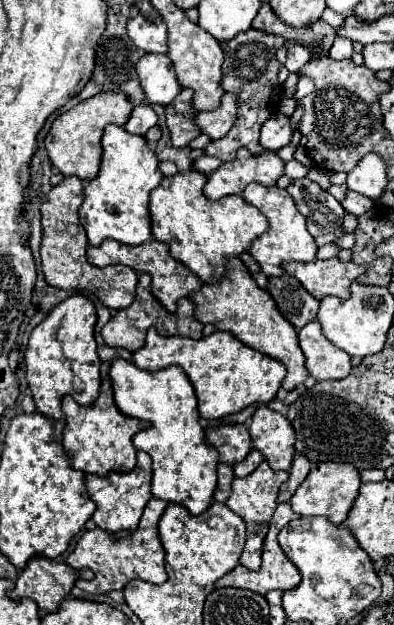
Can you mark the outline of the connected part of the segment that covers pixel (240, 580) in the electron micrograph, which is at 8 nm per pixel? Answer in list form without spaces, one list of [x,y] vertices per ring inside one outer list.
[[[278,504],[278,510],[276,510],[276,514],[274,514],[274,518],[272,518],[272,522],[270,522],[268,536],[266,536],[266,540],[264,540],[262,568],[260,568],[258,572],[254,572],[254,570],[248,570],[248,568],[244,568],[244,566],[236,566],[230,574],[226,574],[224,578],[220,578],[220,580],[216,582],[216,588],[224,588],[224,586],[246,588],[246,590],[258,592],[258,594],[262,594],[262,596],[268,594],[270,590],[284,590],[284,592],[286,592],[286,590],[296,588],[296,586],[300,584],[300,580],[302,580],[302,574],[300,574],[300,570],[288,560],[288,556],[282,554],[282,548],[280,548],[280,544],[278,544],[278,532],[280,532],[280,528],[282,528],[284,524],[292,522],[294,518],[296,518],[296,514],[292,512],[290,504]]]

